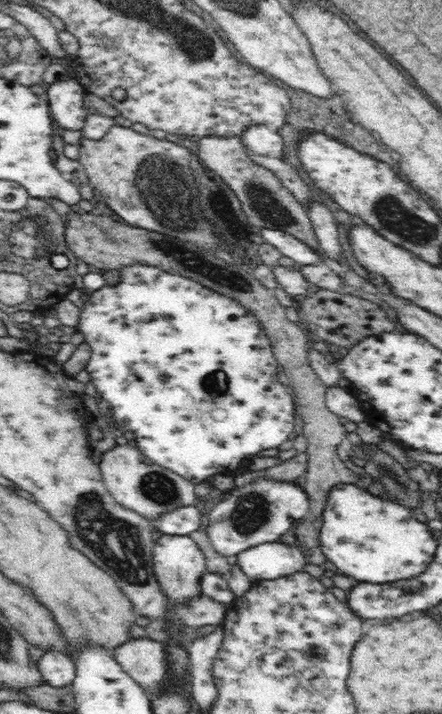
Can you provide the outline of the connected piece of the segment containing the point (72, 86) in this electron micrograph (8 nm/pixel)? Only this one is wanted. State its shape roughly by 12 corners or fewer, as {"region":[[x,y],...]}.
{"region":[[76,78],[44,88],[50,114],[60,128],[82,130],[90,110],[86,88]]}

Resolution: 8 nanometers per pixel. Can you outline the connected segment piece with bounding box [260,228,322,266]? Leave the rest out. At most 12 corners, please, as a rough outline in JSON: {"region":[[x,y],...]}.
{"region":[[260,228],[264,244],[276,246],[298,266],[322,258],[284,230]]}

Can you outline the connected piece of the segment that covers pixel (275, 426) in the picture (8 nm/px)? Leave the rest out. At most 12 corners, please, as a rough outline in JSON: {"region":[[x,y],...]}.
{"region":[[148,264],[76,332],[118,428],[198,484],[294,438],[262,322]]}

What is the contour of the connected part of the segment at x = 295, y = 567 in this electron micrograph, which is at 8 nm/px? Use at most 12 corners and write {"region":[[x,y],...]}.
{"region":[[266,542],[240,552],[248,578],[272,582],[302,572],[300,544]]}

